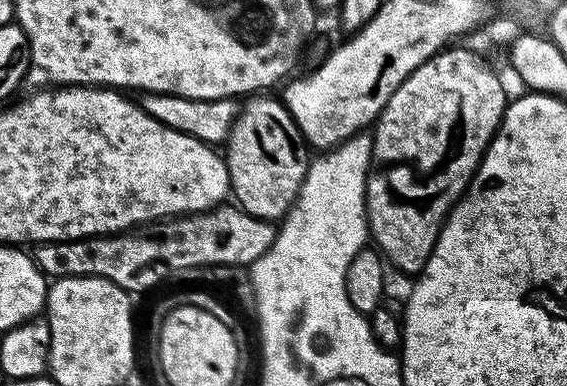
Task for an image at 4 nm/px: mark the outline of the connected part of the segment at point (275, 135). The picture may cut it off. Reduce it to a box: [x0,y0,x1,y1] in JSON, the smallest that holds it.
[226,95,310,222]

